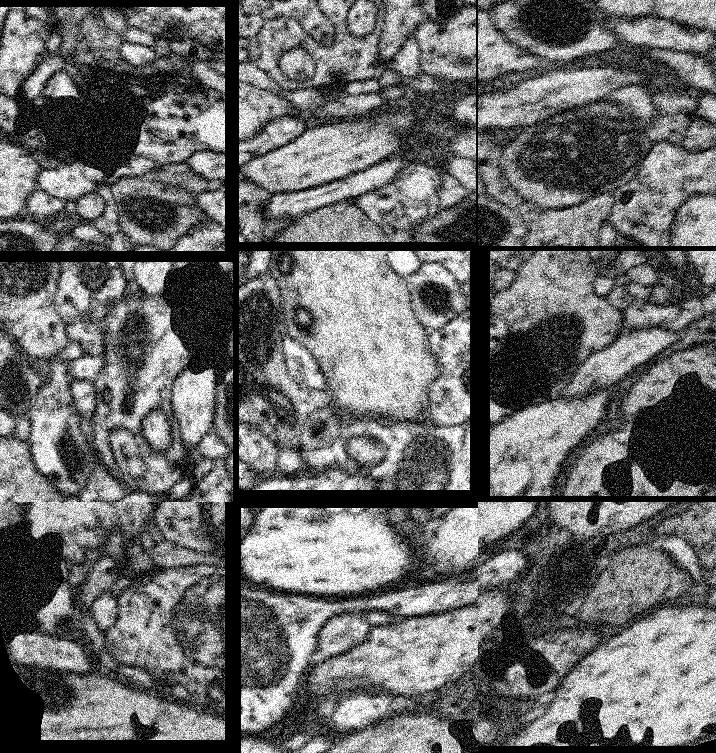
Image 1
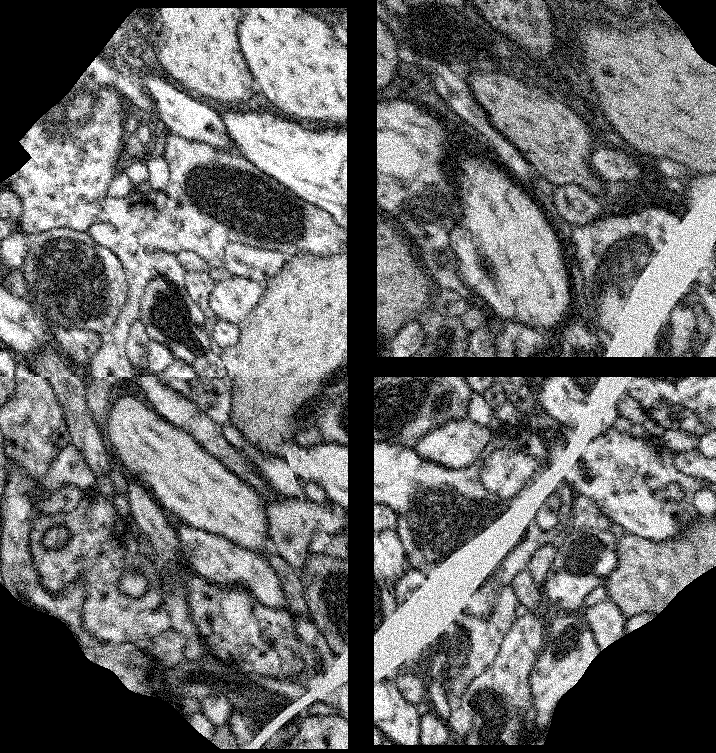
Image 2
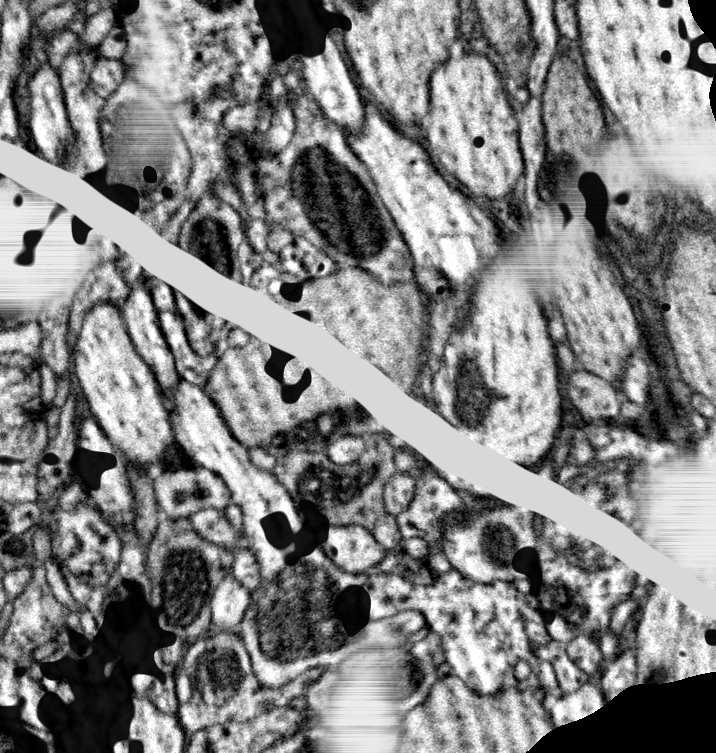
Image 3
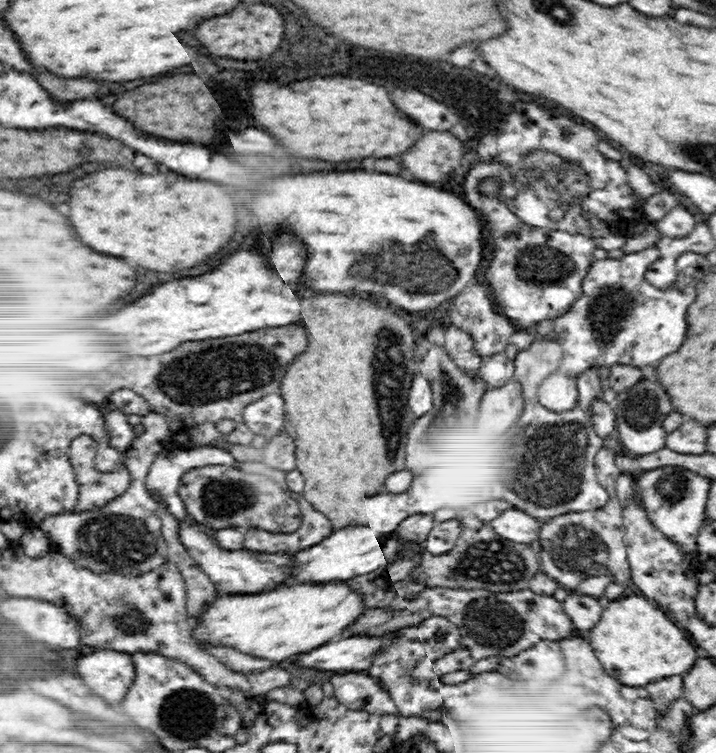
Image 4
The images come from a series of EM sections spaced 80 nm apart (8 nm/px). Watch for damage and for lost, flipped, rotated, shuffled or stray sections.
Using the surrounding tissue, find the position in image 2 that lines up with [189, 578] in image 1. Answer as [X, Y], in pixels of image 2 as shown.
[635, 383]

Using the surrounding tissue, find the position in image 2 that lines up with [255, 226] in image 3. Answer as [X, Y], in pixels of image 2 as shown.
[189, 258]

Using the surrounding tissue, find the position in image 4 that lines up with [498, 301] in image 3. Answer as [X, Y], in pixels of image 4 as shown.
[337, 221]

